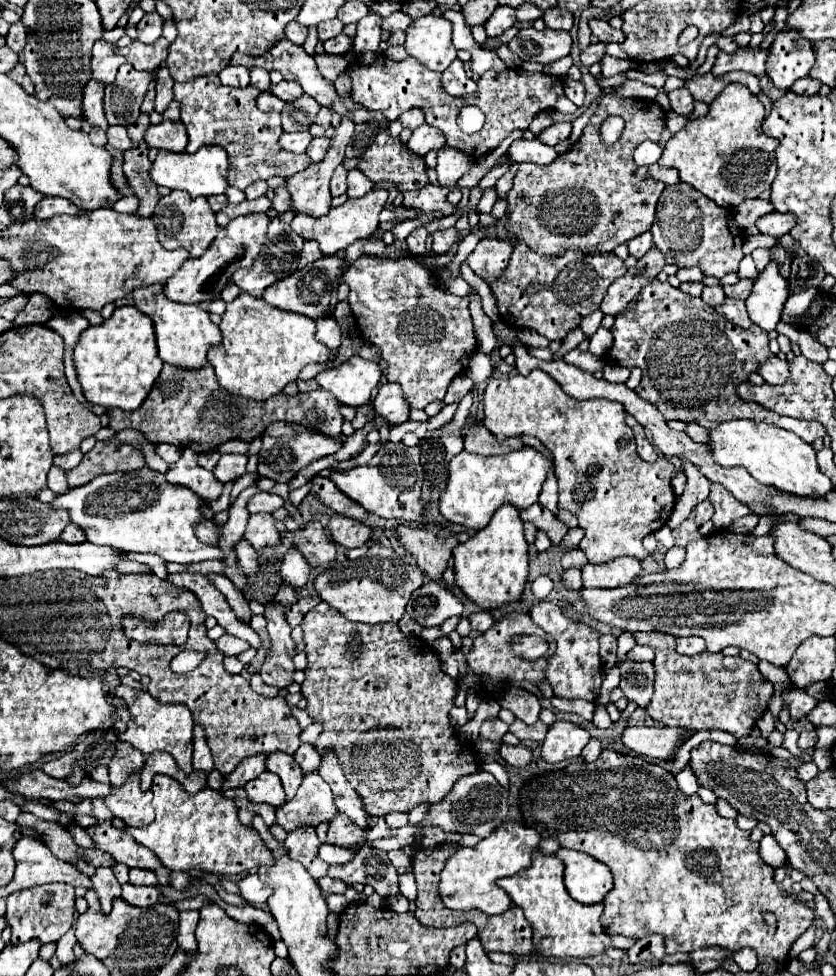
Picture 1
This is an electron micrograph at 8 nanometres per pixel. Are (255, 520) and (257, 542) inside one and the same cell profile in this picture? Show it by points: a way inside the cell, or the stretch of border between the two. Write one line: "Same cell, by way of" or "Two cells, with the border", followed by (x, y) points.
Same cell, by way of (252, 531)

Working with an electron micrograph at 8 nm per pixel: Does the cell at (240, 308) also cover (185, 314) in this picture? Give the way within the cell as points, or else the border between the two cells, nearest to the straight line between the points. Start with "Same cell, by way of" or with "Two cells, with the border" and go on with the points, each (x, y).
Two cells, with the border (219, 326), (222, 335), (222, 341), (220, 346)

